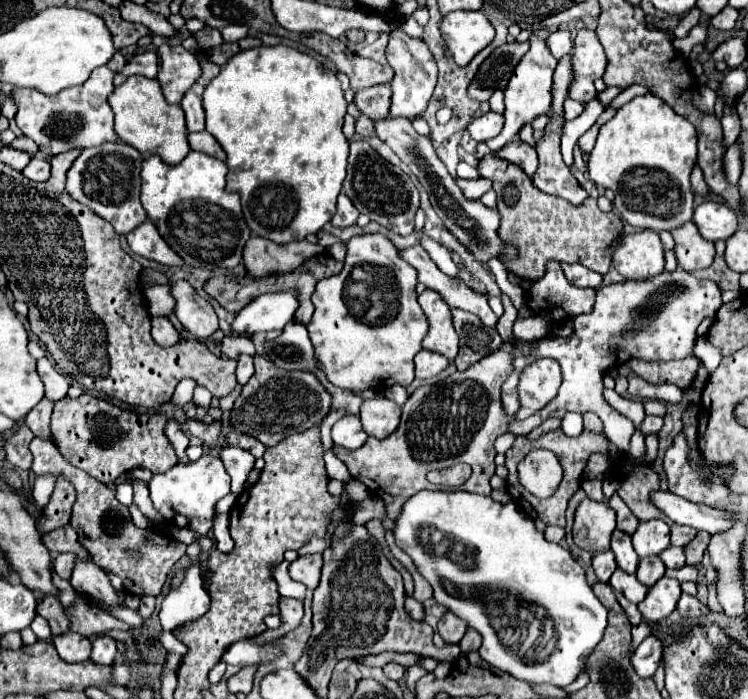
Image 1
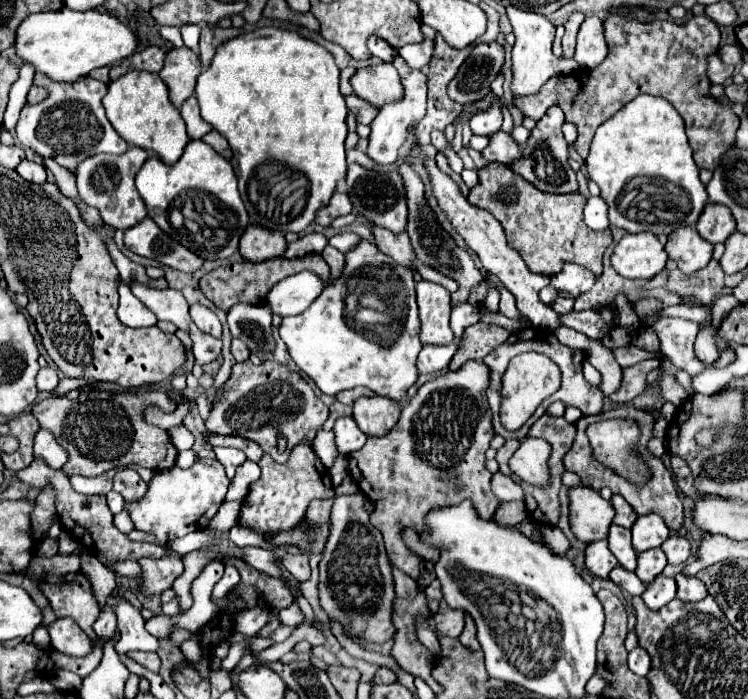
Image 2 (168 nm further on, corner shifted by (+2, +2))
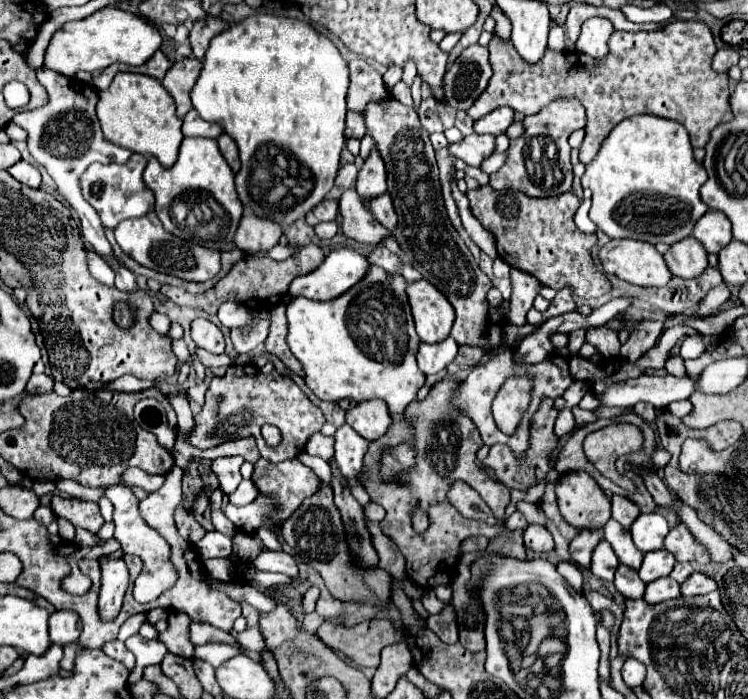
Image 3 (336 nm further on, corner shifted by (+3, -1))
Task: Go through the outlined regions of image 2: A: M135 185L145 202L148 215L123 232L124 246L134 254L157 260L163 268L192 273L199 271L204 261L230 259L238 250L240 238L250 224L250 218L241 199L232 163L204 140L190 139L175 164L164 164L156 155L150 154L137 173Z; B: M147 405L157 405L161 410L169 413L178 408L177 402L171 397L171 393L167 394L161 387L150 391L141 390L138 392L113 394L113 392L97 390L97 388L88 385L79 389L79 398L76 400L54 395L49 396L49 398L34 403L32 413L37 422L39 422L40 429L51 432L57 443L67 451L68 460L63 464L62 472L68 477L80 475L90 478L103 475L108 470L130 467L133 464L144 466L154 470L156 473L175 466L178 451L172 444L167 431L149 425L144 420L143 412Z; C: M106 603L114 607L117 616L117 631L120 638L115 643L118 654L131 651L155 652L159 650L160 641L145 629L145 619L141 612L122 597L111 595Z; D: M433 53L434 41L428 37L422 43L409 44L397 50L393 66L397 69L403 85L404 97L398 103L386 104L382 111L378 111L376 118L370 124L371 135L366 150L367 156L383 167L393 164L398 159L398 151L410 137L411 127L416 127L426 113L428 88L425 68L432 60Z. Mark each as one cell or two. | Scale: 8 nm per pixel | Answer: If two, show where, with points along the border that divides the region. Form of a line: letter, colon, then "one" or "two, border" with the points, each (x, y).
A: two, border (147, 215), (168, 235), (194, 251), (203, 261)
B: one
C: one
D: two, border (397, 54), (411, 67), (424, 69)

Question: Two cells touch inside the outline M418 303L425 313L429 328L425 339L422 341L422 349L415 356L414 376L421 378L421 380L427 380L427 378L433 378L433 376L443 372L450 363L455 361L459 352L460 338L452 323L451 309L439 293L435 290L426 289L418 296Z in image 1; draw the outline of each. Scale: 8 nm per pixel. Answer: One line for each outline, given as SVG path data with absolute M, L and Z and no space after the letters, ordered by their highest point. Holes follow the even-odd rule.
M430 289L418 296L418 303L429 323L422 349L441 354L449 363L454 362L458 356L460 338L452 323L450 307L439 293Z
M421 349L415 356L415 378L421 378L421 380L427 380L427 378L433 378L437 376L449 366L449 360L436 354L436 352L428 352L425 349Z

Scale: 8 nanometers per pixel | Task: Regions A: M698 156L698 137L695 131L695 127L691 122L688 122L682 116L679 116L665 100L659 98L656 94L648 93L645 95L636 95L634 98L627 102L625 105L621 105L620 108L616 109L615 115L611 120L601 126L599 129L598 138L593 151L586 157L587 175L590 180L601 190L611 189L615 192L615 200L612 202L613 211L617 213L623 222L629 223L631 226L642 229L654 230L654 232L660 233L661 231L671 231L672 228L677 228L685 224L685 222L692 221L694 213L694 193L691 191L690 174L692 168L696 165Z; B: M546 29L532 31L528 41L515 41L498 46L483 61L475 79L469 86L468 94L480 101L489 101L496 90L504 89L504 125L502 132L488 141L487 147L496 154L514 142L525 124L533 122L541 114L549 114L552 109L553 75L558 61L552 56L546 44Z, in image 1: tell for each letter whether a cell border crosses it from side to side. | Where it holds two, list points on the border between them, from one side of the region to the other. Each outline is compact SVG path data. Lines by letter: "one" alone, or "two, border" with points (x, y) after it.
A: one
B: two, border (528, 40), (528, 49), (516, 64), (504, 89)

